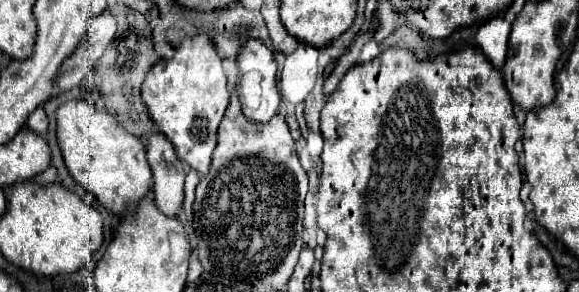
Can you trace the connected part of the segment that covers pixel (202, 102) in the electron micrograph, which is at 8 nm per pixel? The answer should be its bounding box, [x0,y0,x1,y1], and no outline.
[141,33,229,175]

